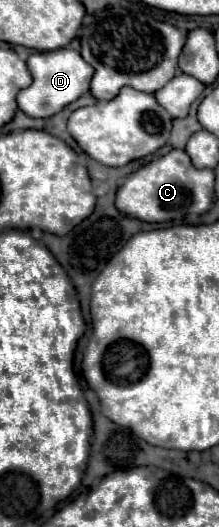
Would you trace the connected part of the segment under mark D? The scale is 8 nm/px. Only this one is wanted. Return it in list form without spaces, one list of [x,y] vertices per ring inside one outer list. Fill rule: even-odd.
[[[57,49],[57,51],[45,51],[45,53],[33,53],[27,59],[27,67],[33,75],[33,83],[23,89],[17,97],[19,109],[27,113],[29,117],[51,117],[59,113],[65,105],[77,101],[83,93],[89,91],[89,83],[93,77],[91,65],[87,65],[79,51],[73,49]]]

